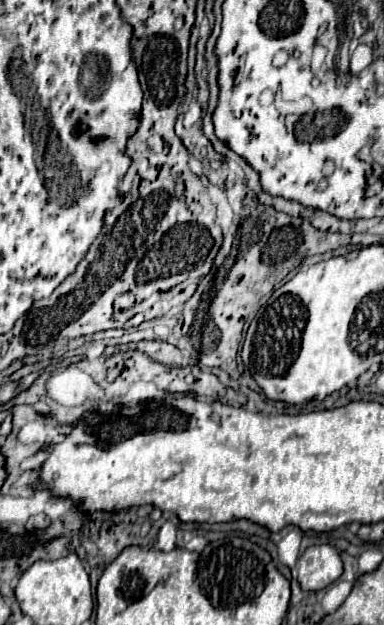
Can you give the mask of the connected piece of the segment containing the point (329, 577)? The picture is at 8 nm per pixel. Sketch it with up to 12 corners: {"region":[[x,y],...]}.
{"region":[[330,544],[310,546],[291,574],[302,590],[322,590],[342,574]]}

